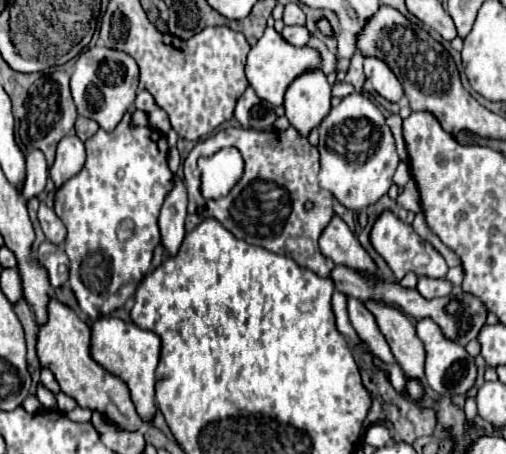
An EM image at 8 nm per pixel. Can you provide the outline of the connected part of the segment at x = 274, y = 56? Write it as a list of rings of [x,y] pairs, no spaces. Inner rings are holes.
[[[268,25],[264,35],[258,39],[258,43],[248,53],[246,79],[254,87],[254,91],[260,99],[270,101],[276,107],[276,105],[282,105],[284,91],[290,85],[290,81],[294,77],[298,77],[302,71],[312,69],[312,67],[320,67],[320,57],[318,57],[316,49],[294,47],[280,33],[276,33],[276,29],[272,25]]]

